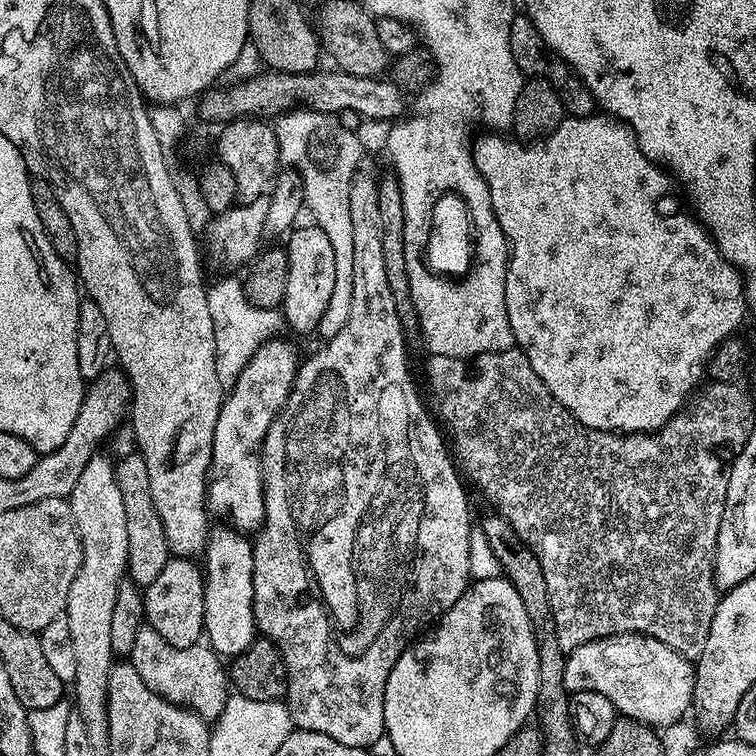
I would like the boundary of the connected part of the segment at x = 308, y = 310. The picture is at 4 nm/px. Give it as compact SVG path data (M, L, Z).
M315 224L297 225L287 235L285 252L287 254L286 294L280 310L287 324L298 332L312 332L317 329L318 322L332 298L336 284L336 256L329 237L322 228Z

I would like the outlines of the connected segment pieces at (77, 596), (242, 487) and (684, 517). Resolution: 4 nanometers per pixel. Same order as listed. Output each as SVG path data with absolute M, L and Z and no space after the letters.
M97 454L86 463L70 497L72 517L82 546L82 562L70 586L63 619L70 626L70 642L74 645L74 678L70 692L76 695L74 712L82 718L90 746L100 754L108 747L108 695L106 682L114 663L110 646L110 617L114 611L116 587L125 579L128 567L128 535L126 508L118 490L113 457Z
M281 338L266 341L245 369L227 389L214 426L214 446L206 481L209 513L229 516L231 527L241 534L252 534L264 522L264 475L260 465L260 447L274 418L288 401L296 380L296 352Z
M515 346L501 352L483 352L471 358L429 355L427 359L428 365L424 368L425 374L428 375L429 397L427 396L427 399L430 404L430 399L432 399L431 407L434 412L434 407L436 407L435 415L446 432L446 427L448 427L450 448L463 475L467 477L470 484L470 479L472 479L473 486L496 507L493 509L499 515L504 516L506 522L518 534L518 538L522 538L522 542L528 544L546 574L546 590L550 590L550 606L554 610L554 622L560 649L567 654L578 646L586 642L594 642L598 638L618 636L622 632L636 632L640 636L649 636L670 646L674 651L683 654L687 660L694 662L699 658L702 649L706 646L706 638L710 638L710 622L714 622L714 610L718 599L714 562L716 561L718 526L722 522L722 510L726 506L728 469L731 468L734 458L742 450L746 438L750 438L750 430L754 426L752 400L743 392L743 387L740 384L705 383L699 393L701 396L697 395L675 416L671 416L660 427L659 432L621 434L594 430L578 423L552 397L550 390L546 390L542 378L534 374L530 362Z

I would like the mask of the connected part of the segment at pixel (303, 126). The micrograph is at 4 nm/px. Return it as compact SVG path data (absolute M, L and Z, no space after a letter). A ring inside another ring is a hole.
M305 108L281 113L273 128L281 161L297 171L303 182L304 205L311 217L320 216L316 208L328 208L328 212L336 212L336 216L350 212L350 190L362 160L361 135L343 128L335 113Z

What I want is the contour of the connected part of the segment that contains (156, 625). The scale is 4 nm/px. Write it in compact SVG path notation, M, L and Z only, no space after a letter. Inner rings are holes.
M172 556L162 566L162 574L154 578L142 592L144 597L144 619L146 624L158 632L174 647L193 647L201 643L204 636L204 573L201 565L195 559L182 556Z

